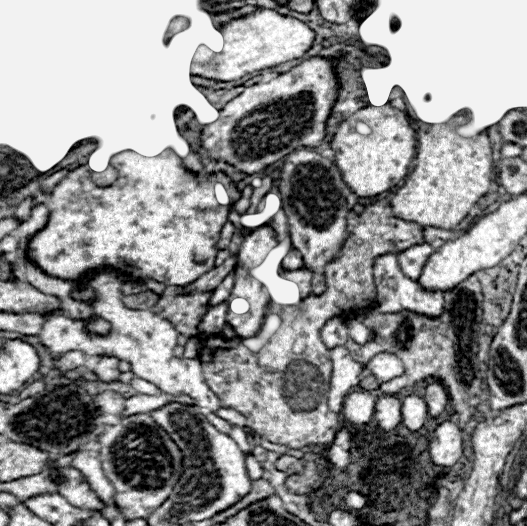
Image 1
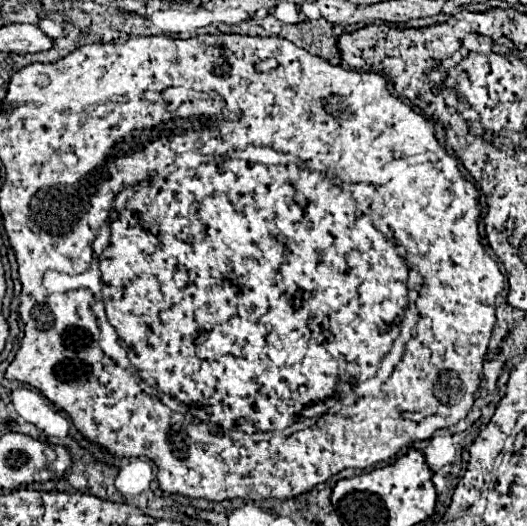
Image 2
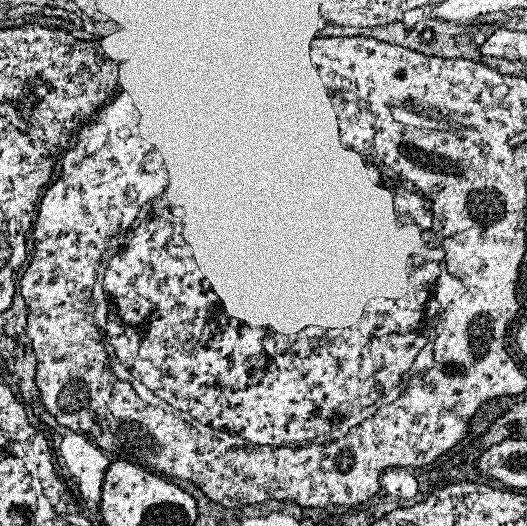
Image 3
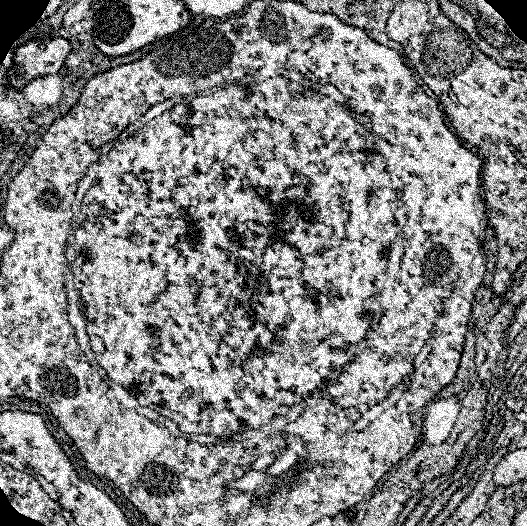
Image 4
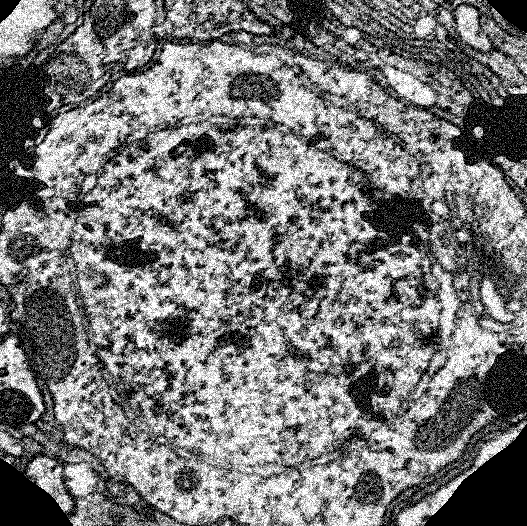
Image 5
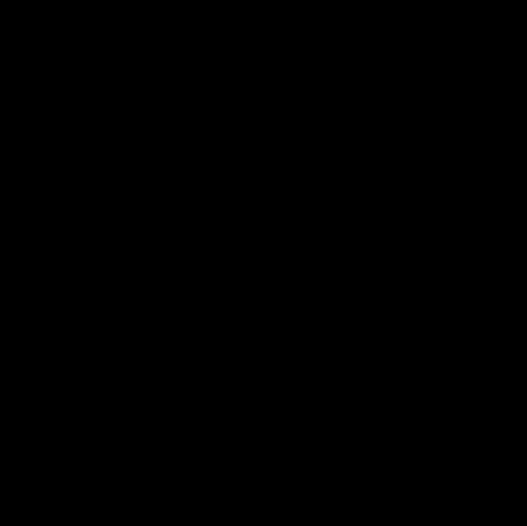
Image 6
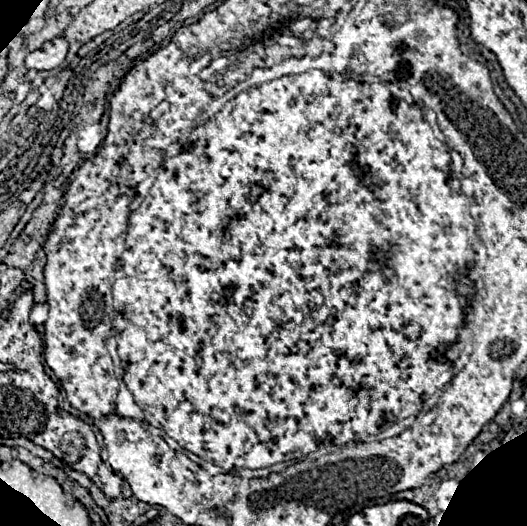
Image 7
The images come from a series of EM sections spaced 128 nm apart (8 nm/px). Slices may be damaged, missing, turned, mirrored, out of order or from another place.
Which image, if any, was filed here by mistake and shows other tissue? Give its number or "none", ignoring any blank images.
1

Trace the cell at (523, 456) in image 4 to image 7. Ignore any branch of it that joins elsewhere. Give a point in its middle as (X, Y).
(47, 58)

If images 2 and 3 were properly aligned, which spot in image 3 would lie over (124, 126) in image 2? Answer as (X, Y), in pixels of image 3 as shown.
(402, 126)

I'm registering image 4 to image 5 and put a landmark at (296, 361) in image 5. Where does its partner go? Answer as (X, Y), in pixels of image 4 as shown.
(167, 301)

